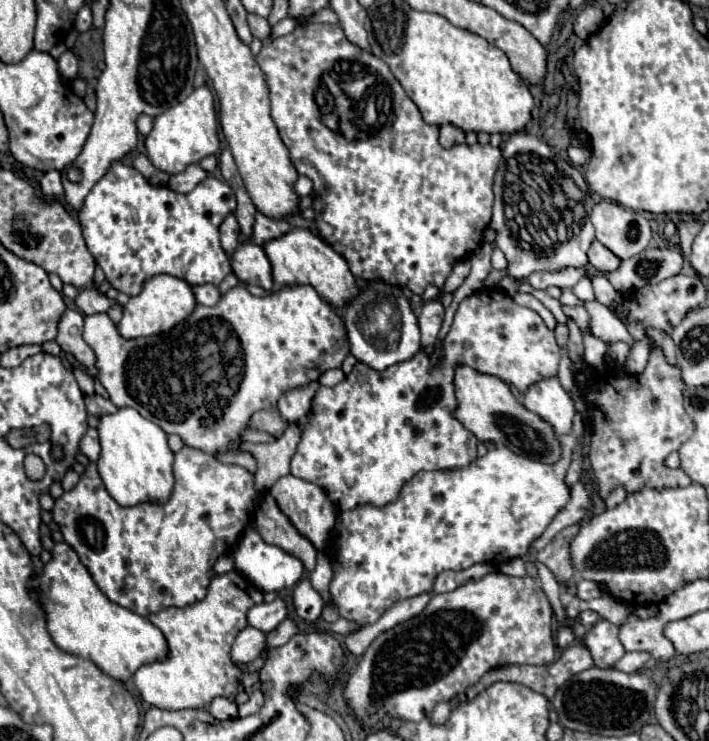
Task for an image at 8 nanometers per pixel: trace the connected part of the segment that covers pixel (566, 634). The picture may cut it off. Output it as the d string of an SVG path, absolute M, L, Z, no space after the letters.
M559 627L557 629L557 645L561 649L569 647L573 643L573 627Z

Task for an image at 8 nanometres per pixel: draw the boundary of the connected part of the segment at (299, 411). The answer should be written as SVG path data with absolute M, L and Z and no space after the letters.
M313 381L305 387L295 387L295 389L289 389L287 393L283 393L277 401L277 409L279 413L289 421L289 423L295 423L301 415L305 415L305 411L309 411L309 403L315 395L315 391L319 389L319 383Z

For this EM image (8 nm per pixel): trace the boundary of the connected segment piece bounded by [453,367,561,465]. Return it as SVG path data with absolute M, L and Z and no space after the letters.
M457 367L455 375L455 387L457 387L457 419L479 439L479 441L491 441L499 445L509 445L513 453L541 461L547 465L553 465L561 459L561 443L553 431L553 427L543 421L537 413L525 409L511 393L511 389L501 383L501 379L493 379L491 375L481 375L479 371L473 371L471 367Z

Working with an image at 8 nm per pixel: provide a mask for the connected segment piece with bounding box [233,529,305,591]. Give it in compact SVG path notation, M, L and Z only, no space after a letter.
M247 529L243 533L233 557L235 557L235 569L243 573L247 579L251 579L261 591L281 591L281 589L293 587L303 577L303 571L305 571L301 563L293 559L293 555L285 555L285 551L277 551L277 547L269 547L257 535L255 529Z

